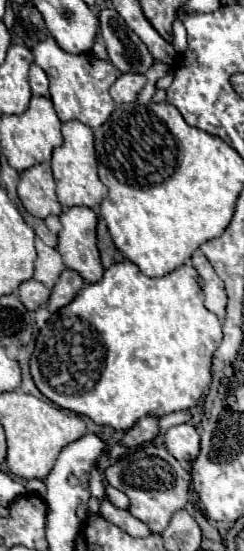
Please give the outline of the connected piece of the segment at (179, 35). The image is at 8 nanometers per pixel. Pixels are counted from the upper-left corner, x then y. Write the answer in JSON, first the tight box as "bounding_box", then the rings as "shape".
{"bounding_box":[172,16,188,52],"shape":[[[176,16],[176,20],[174,20],[174,42],[172,42],[172,46],[176,48],[176,52],[184,52],[186,50],[186,46],[188,46],[188,40],[186,40],[186,28],[182,26],[182,20]]]}

